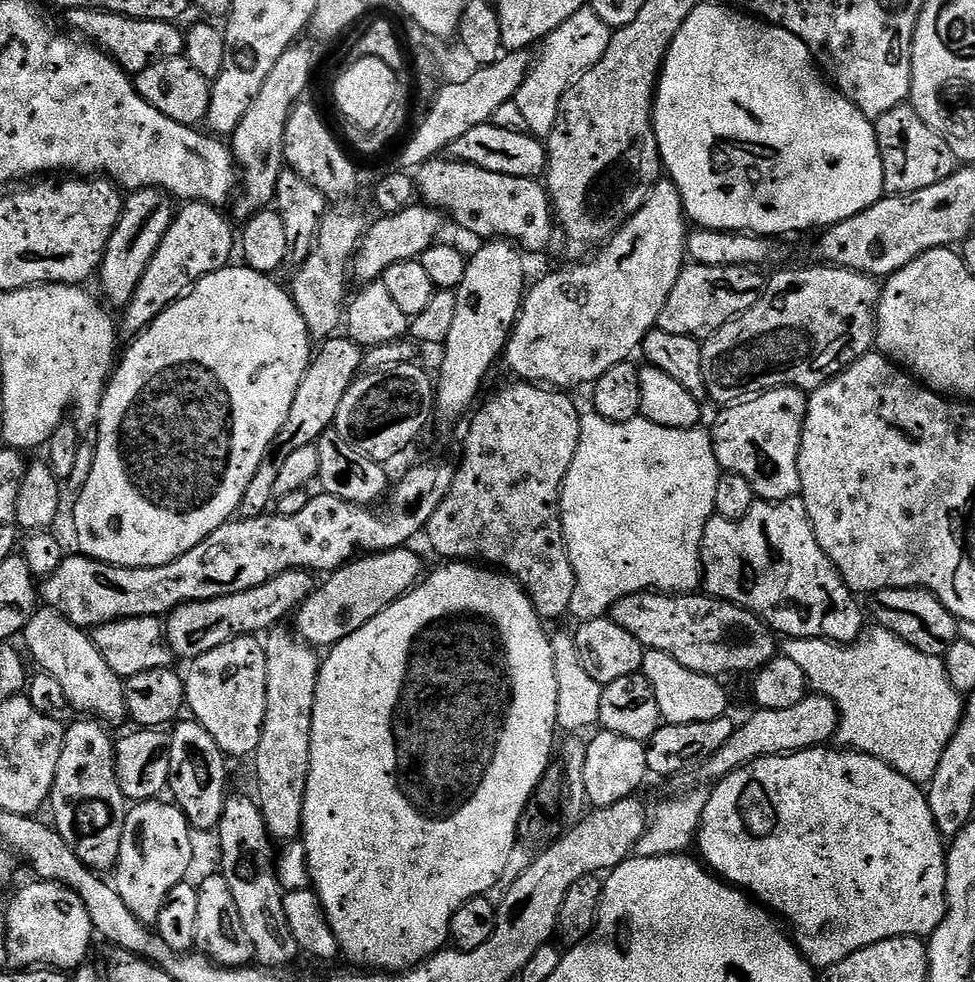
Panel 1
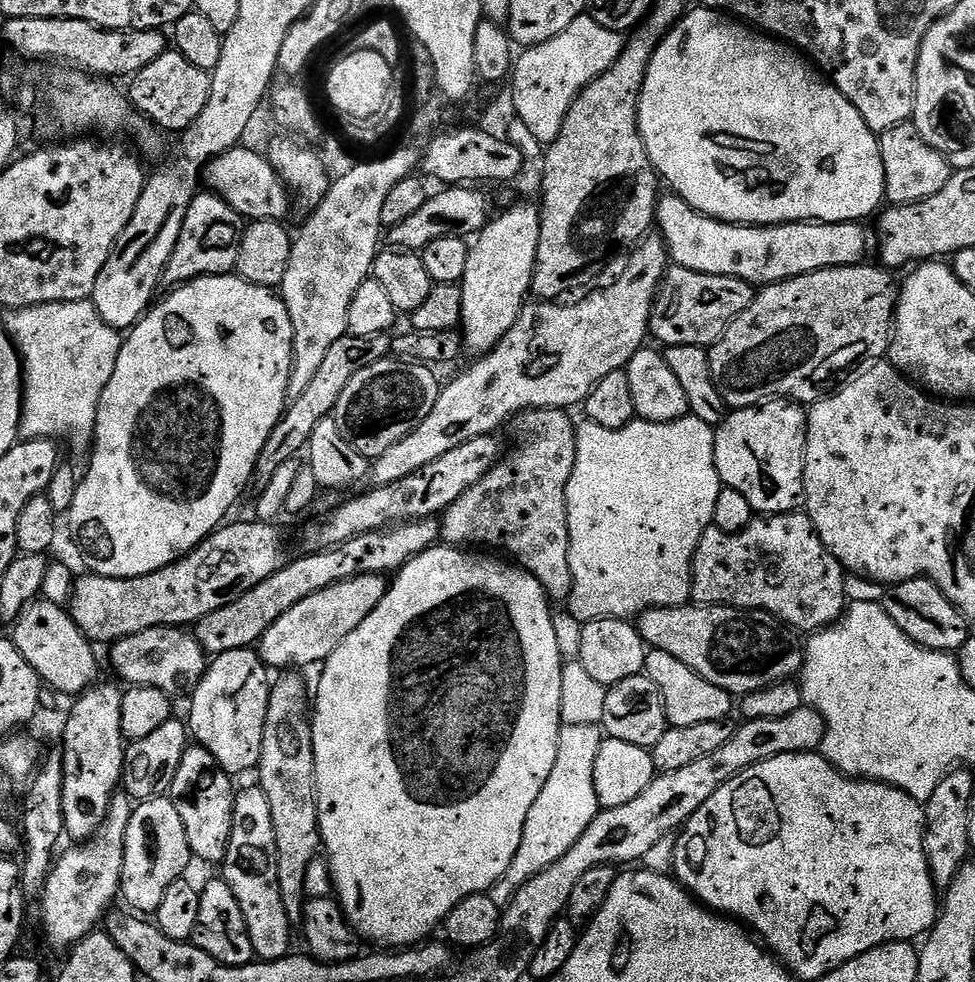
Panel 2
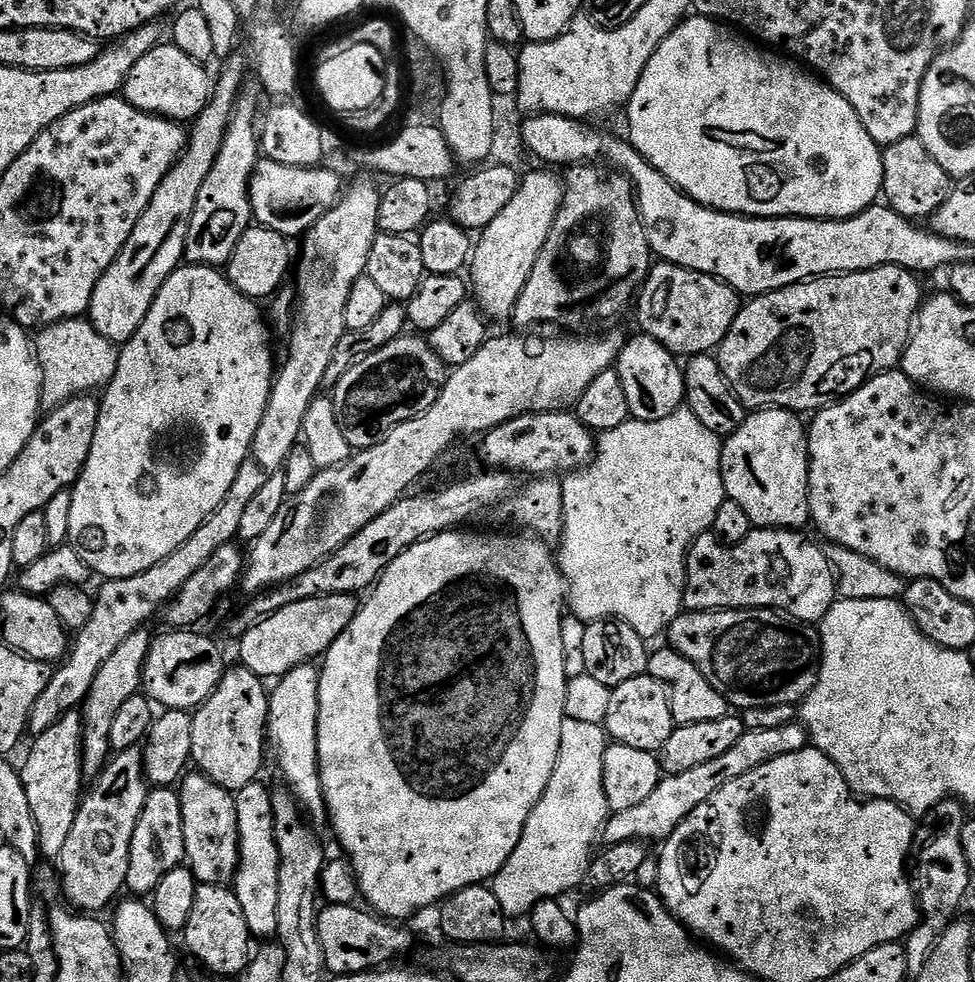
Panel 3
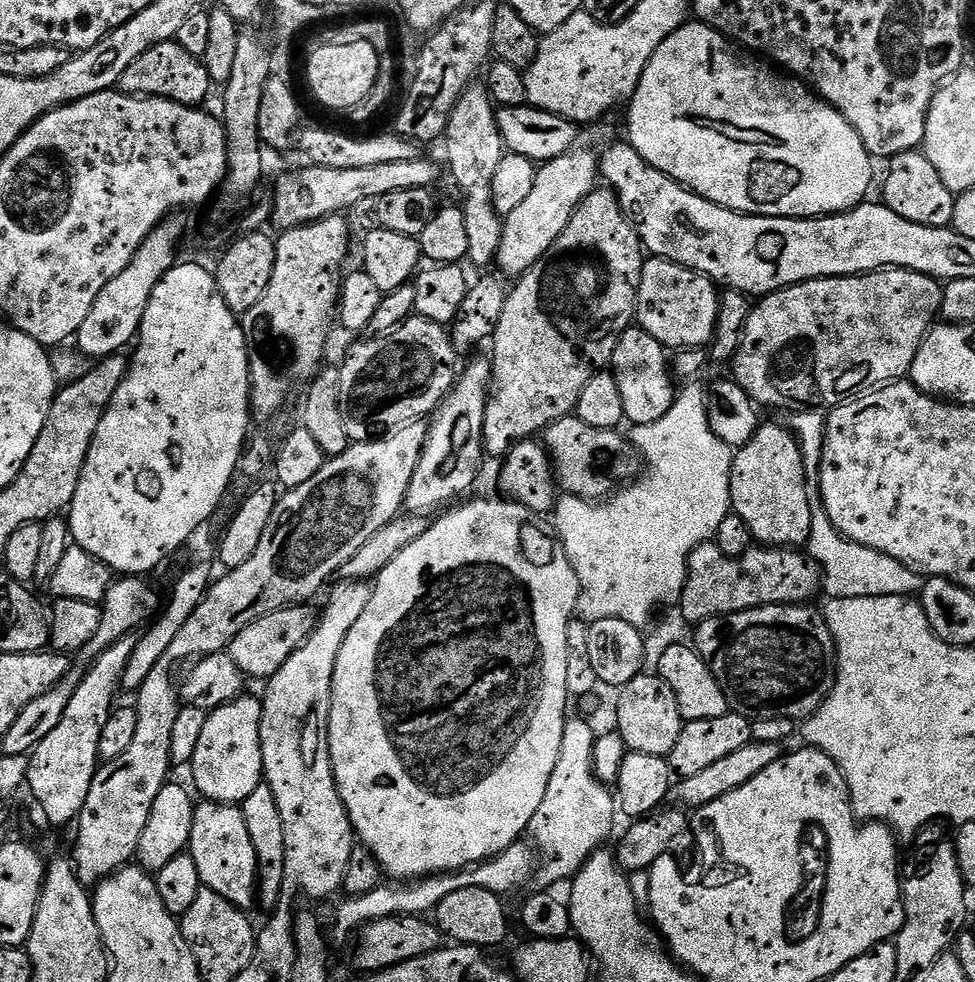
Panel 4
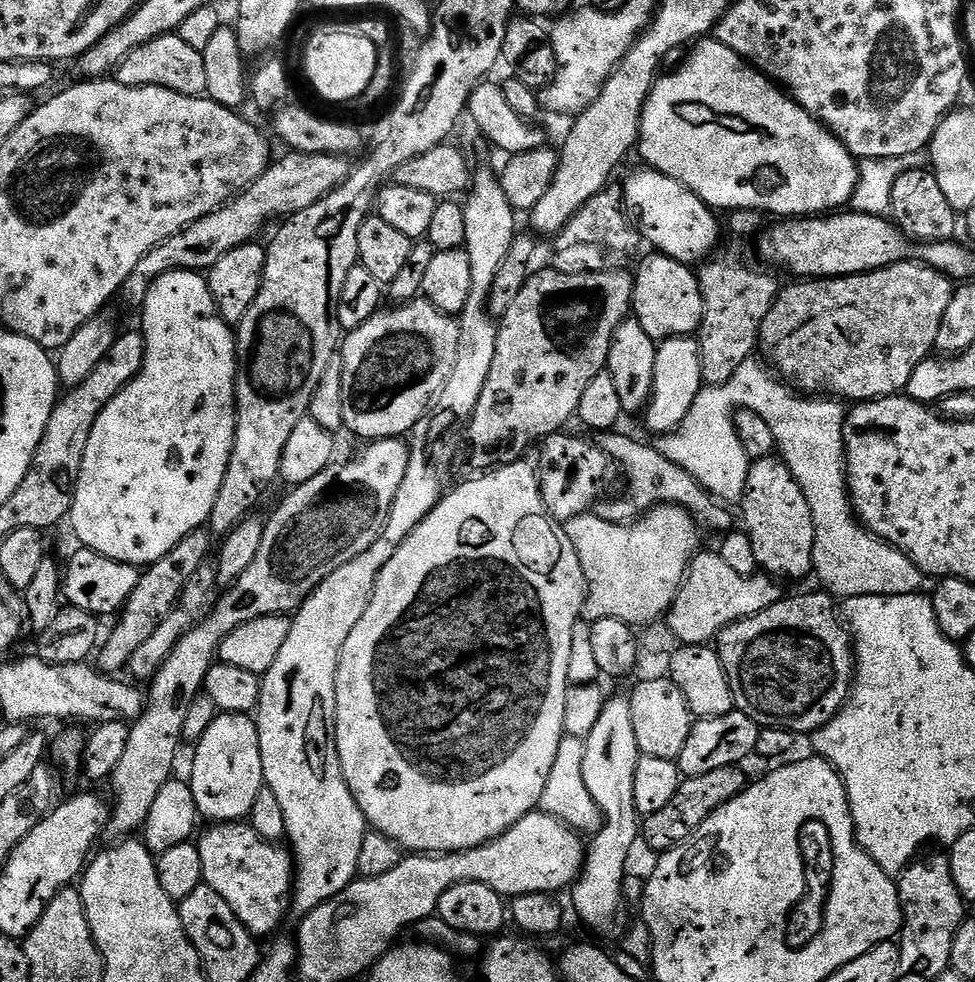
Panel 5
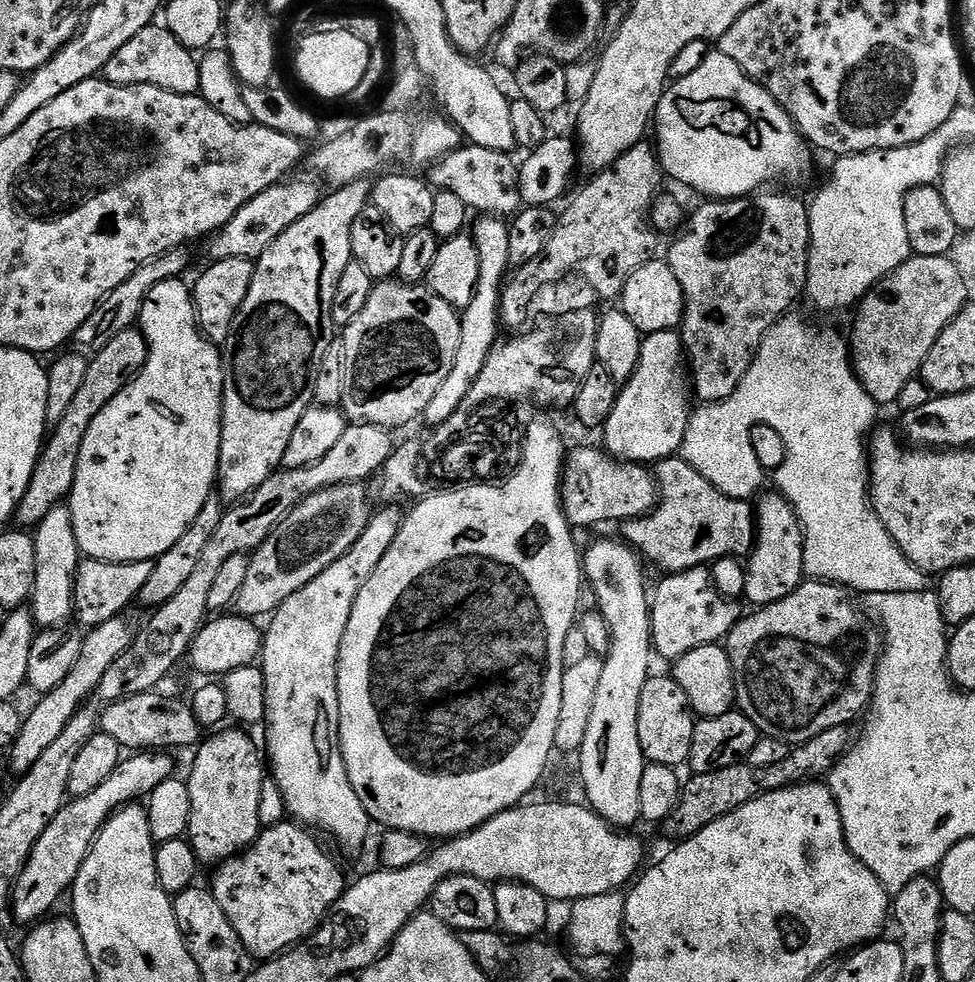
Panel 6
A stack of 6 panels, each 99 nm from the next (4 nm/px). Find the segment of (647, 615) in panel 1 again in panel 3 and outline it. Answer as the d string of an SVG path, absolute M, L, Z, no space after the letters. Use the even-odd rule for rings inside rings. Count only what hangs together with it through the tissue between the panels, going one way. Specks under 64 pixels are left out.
M721 608L719 612L680 613L668 627L667 643L682 658L694 662L698 670L728 699L733 709L761 708L762 706L786 706L803 704L810 690L818 682L820 673L820 630L811 624L789 617L770 608Z

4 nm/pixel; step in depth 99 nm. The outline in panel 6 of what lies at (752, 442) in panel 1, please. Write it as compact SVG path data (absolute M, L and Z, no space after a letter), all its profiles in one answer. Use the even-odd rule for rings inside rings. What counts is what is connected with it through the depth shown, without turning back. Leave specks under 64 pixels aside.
M765 491L754 504L756 543L746 560L748 573L743 595L743 599L749 600L752 606L778 602L782 598L794 594L797 586L803 584L806 579L804 574L804 528L788 499L780 495L779 491L771 491Z

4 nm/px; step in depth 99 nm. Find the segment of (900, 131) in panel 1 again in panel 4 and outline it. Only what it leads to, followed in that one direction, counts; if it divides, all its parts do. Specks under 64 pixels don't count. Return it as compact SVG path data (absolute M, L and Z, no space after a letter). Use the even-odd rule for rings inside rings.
M923 151L903 152L891 157L887 164L882 200L890 210L894 210L894 214L906 218L906 222L918 222L918 226L946 228L951 225L956 196L946 186L946 182L942 182L938 170L934 170L930 158L926 158Z

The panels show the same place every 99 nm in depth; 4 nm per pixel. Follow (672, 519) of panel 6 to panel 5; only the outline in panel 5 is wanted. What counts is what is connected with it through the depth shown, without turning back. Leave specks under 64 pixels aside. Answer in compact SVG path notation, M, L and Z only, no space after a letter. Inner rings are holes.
M621 430L601 432L598 436L600 448L616 464L617 469L628 479L628 493L617 500L605 498L597 503L595 515L602 517L611 524L631 524L640 519L645 512L659 508L662 504L677 504L685 508L689 516L705 533L720 532L727 534L733 531L732 516L727 512L725 505L719 499L707 492L688 471L666 458L659 447L643 444L632 436L627 436Z

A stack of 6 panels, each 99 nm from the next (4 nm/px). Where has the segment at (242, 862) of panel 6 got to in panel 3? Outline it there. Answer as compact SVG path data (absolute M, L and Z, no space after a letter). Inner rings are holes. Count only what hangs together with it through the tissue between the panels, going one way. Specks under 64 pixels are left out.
M196 770L189 771L179 781L178 791L182 806L182 834L187 867L191 868L201 884L231 885L236 879L236 867L240 861L235 795Z

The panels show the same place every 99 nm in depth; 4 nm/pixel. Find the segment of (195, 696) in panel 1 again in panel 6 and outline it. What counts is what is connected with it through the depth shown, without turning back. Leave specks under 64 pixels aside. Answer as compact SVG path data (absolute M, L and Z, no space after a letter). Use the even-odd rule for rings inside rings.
M217 731L195 749L192 773L186 776L190 790L190 822L187 835L201 865L219 866L233 856L252 847L260 837L258 798L262 798L262 782L266 764L262 752L247 736L247 731ZM217 735L217 736L216 736ZM208 740L208 741L207 741ZM261 760L261 761L260 761Z

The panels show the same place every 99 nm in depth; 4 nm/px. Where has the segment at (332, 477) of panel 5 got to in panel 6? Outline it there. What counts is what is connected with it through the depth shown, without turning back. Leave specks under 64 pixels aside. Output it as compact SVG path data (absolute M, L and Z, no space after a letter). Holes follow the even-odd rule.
M364 482L335 484L310 494L298 507L290 510L288 517L272 531L270 538L266 538L266 542L251 553L246 582L242 584L238 601L239 615L249 618L271 617L282 606L282 602L290 598L290 594L298 594L298 590L302 590L306 582L314 582L314 578L318 578L318 574L322 574L326 566L334 566L334 562L338 562L338 558L342 558L342 554L346 554L346 550L350 550L350 546L358 542L358 538L362 538L362 532L372 520L374 507L372 508L372 500L368 497L368 487Z

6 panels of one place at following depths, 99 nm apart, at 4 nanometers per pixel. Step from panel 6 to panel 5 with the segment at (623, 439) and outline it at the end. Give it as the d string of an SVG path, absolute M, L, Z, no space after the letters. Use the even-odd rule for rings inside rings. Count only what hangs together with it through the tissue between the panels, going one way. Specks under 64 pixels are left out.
M681 336L663 341L657 347L654 362L654 384L652 396L648 399L646 411L642 419L655 434L672 432L680 427L682 418L690 414L690 406L694 406L694 398L698 398L704 384L702 366L700 365L700 345L692 336Z

